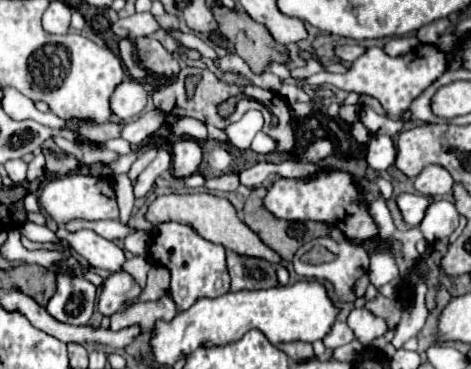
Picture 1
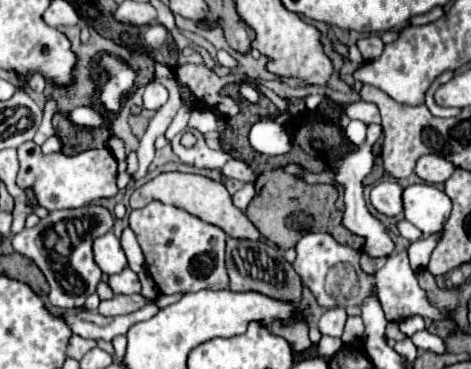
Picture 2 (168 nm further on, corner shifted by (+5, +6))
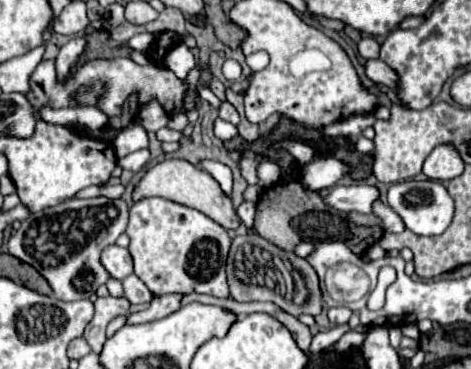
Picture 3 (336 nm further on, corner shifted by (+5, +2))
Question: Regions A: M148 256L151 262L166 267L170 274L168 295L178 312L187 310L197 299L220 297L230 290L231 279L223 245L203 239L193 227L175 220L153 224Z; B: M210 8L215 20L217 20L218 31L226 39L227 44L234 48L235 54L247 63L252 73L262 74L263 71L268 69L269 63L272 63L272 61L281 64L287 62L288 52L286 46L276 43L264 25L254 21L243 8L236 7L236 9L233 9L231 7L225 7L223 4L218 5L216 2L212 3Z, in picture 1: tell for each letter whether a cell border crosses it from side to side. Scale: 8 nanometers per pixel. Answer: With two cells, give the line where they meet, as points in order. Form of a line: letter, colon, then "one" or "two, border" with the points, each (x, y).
A: one
B: one

